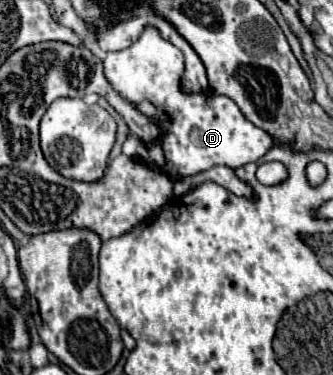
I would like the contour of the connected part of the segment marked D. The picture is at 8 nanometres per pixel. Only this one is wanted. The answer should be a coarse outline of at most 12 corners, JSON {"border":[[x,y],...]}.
{"border":[[144,27],[104,77],[162,137],[122,153],[172,179],[274,143],[218,93],[184,93],[182,51]]}

